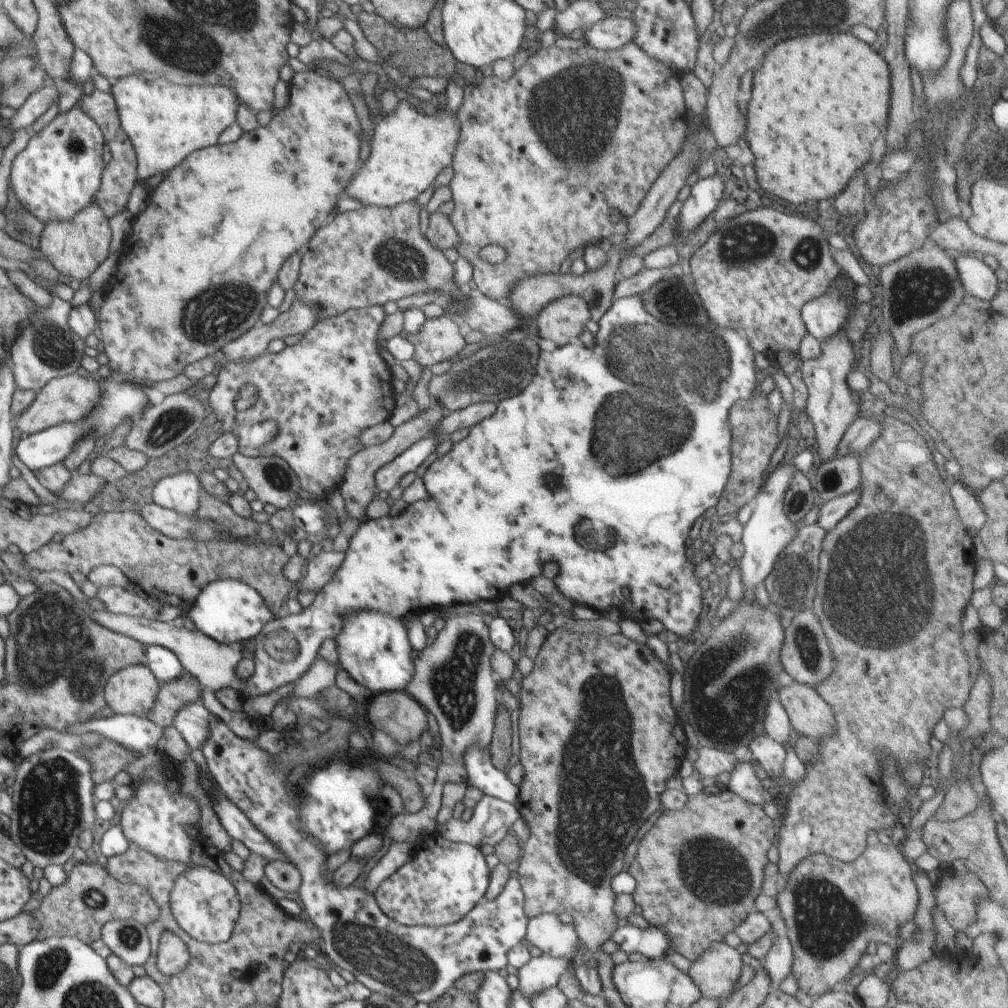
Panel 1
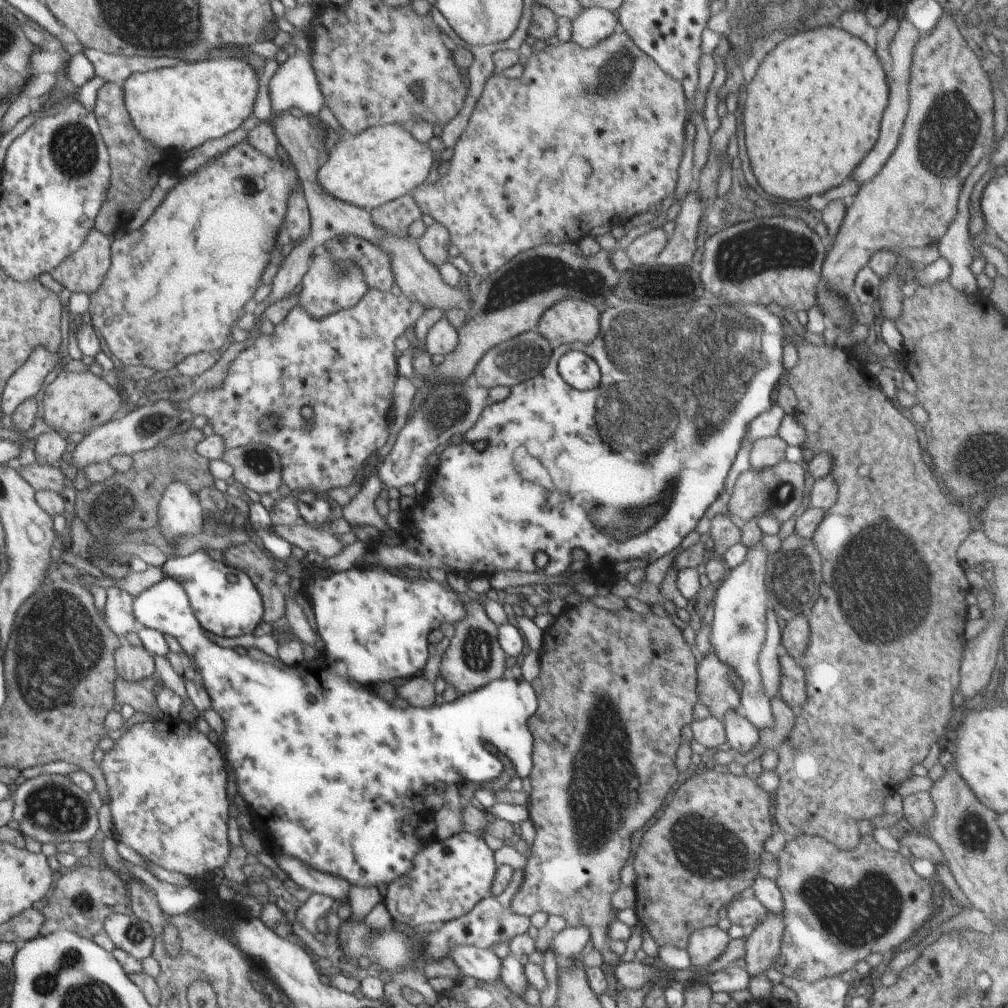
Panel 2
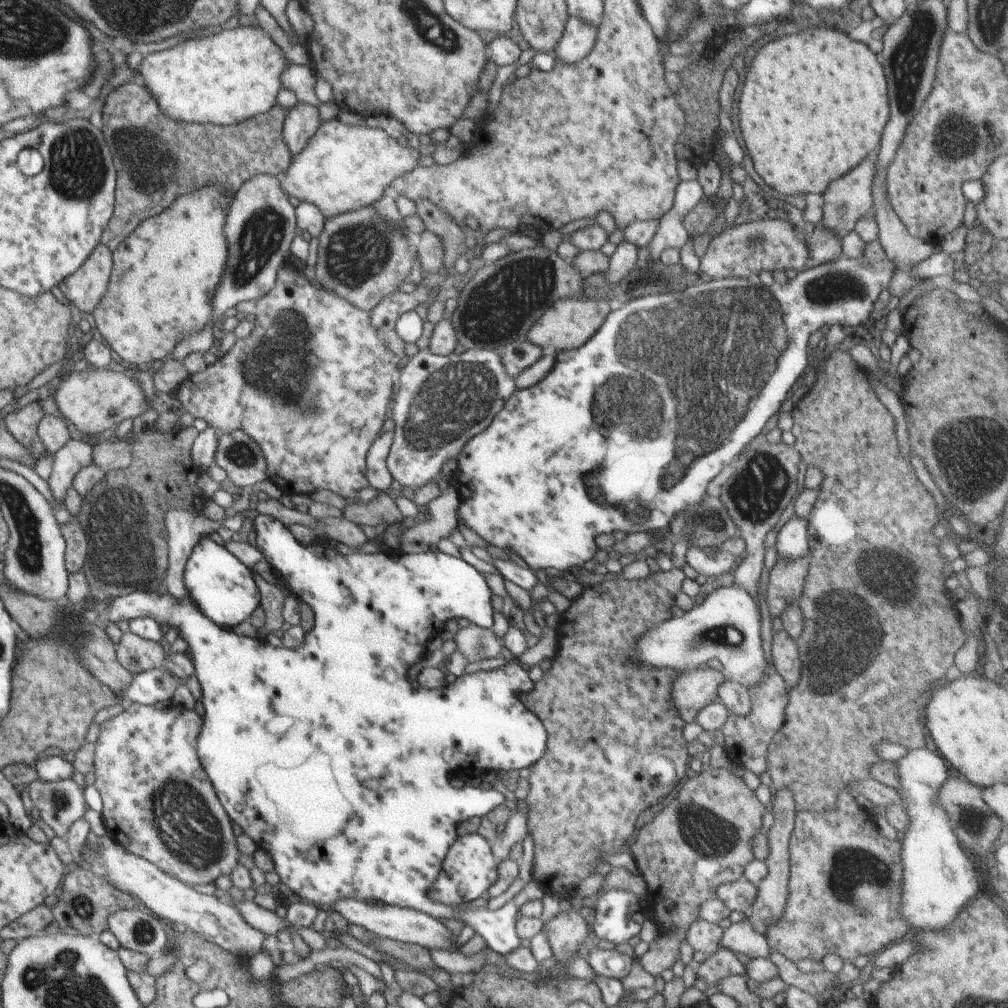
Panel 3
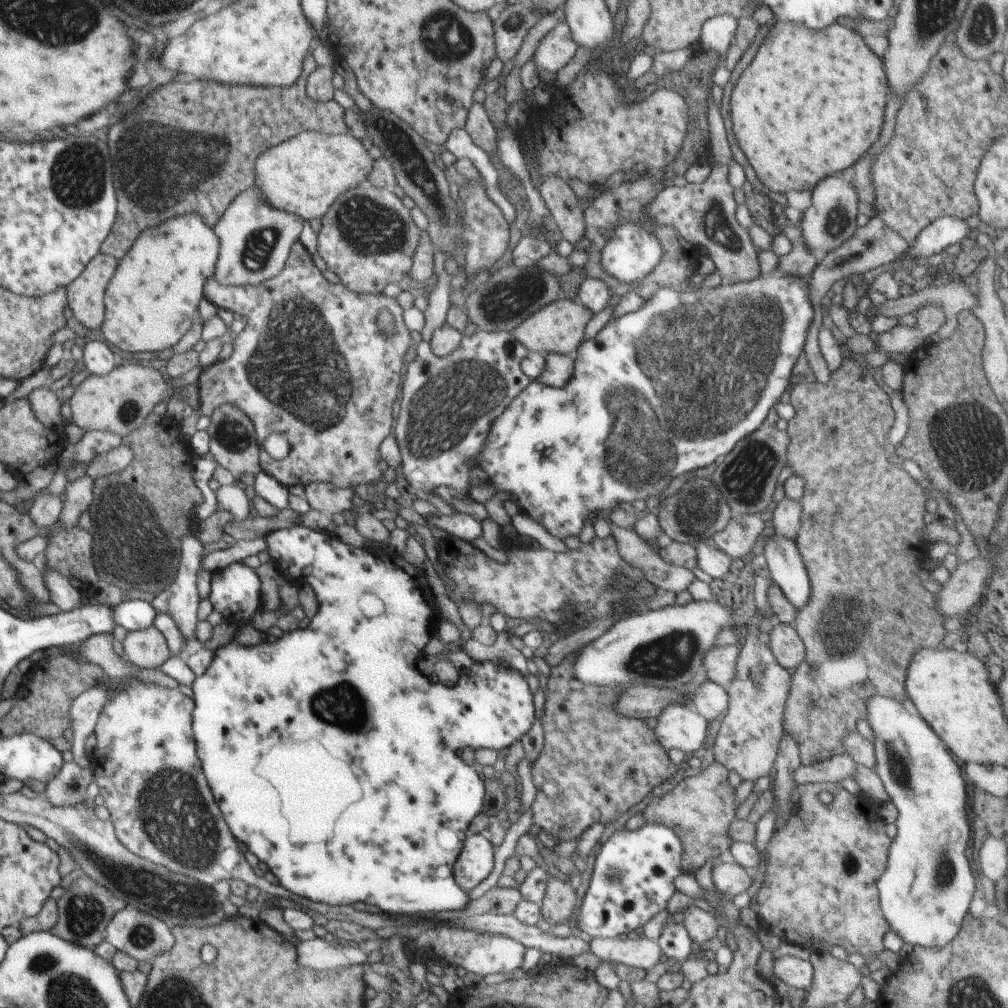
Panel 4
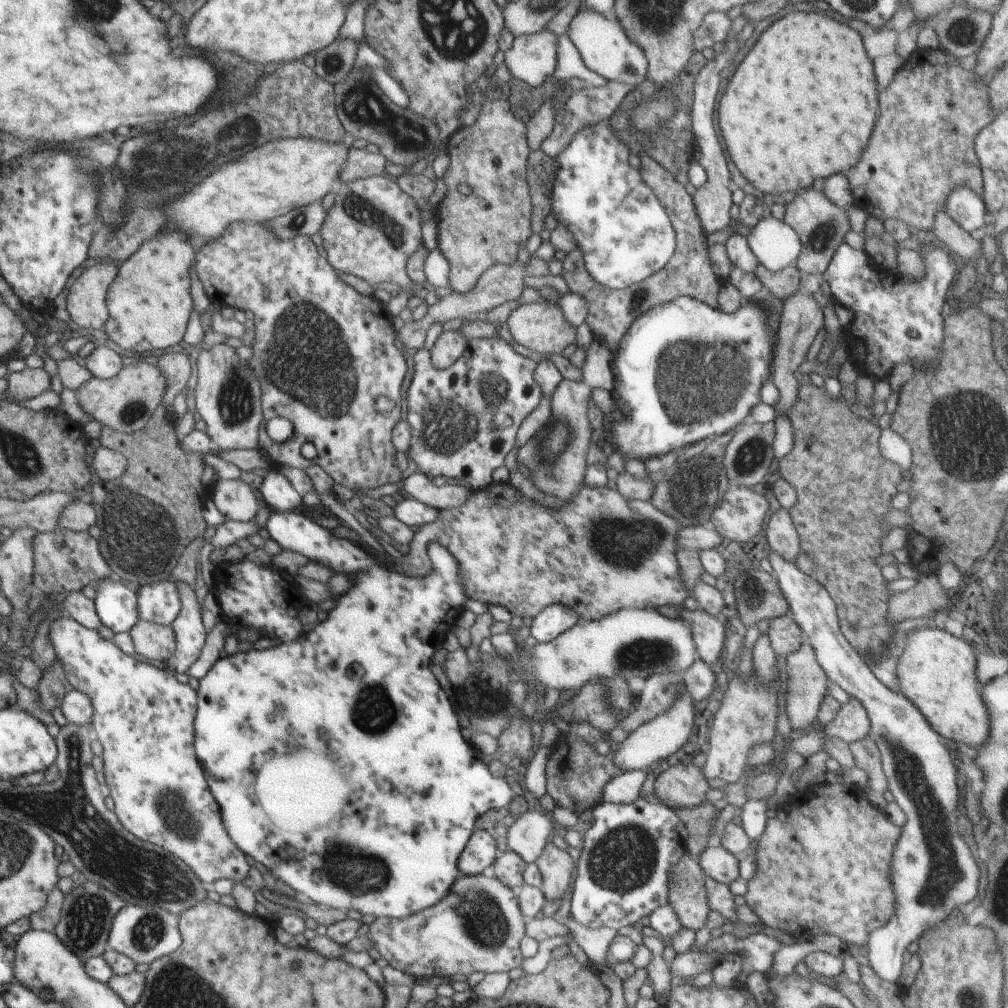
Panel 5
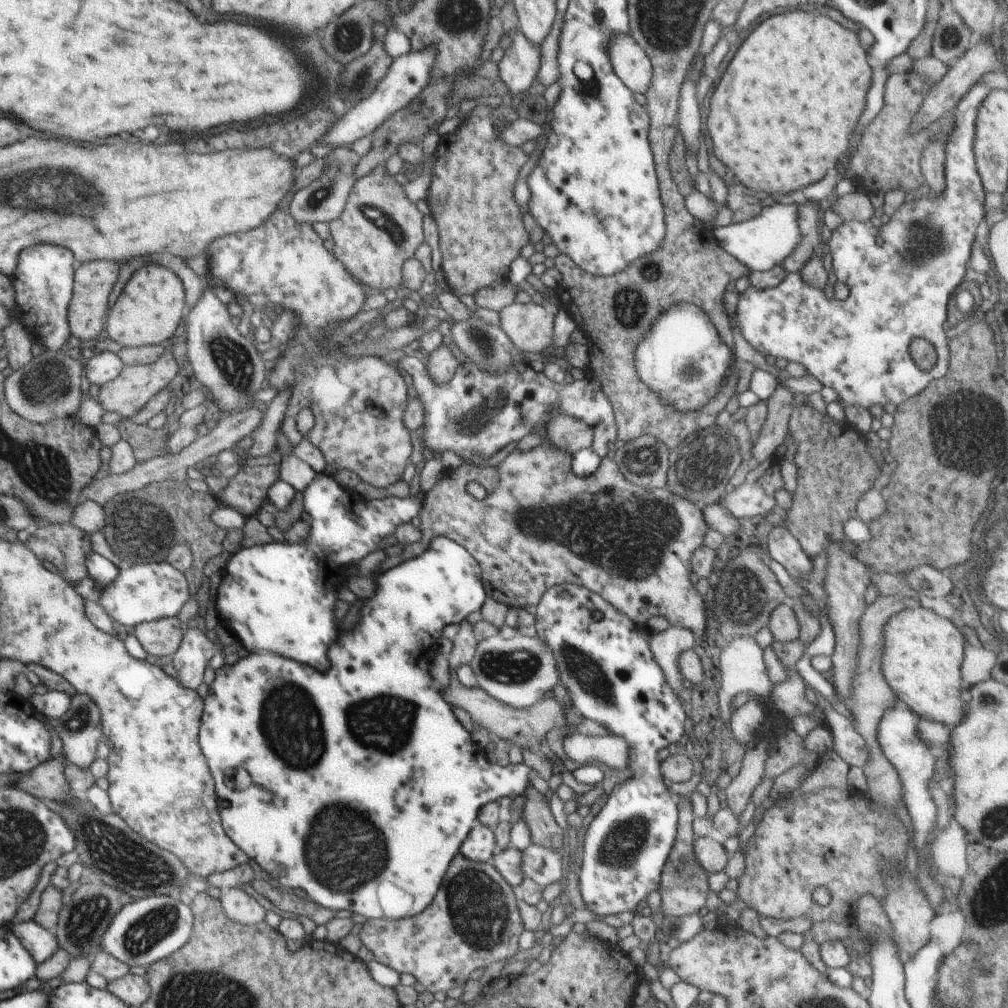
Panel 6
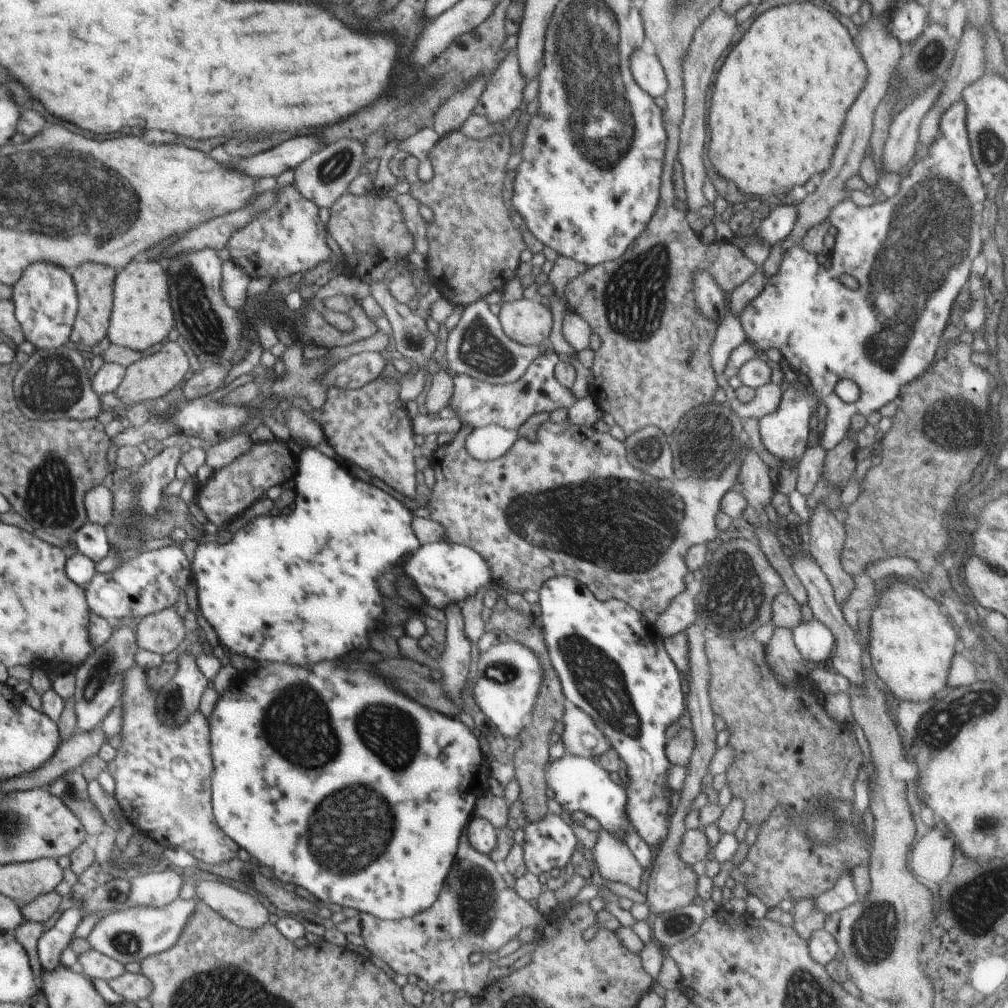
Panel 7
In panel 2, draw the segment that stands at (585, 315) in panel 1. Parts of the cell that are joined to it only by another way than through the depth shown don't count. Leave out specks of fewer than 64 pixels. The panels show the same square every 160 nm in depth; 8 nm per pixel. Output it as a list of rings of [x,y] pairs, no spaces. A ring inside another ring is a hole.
[[[570,297],[547,308],[537,328],[553,348],[572,343],[585,345],[597,338],[600,316],[601,312],[589,302]]]

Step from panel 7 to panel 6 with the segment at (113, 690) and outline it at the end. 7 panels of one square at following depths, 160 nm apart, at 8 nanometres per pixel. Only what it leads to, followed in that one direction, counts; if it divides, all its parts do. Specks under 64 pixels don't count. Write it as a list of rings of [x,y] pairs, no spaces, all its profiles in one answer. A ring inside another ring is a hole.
[[[76,692],[66,713],[58,718],[46,717],[46,720],[62,740],[67,762],[88,768],[103,737],[100,711],[94,701],[88,695]]]

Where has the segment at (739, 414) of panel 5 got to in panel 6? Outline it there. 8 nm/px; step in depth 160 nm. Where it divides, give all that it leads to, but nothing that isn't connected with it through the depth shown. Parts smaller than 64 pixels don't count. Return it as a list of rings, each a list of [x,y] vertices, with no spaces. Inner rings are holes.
[[[982,83],[976,84],[964,95],[964,98],[960,100],[958,106],[954,108],[953,115],[955,116],[955,129],[949,136],[945,146],[946,189],[943,198],[934,198],[932,192],[929,194],[929,199],[918,200],[918,202],[916,202],[914,198],[908,198],[891,217],[890,221],[886,225],[882,224],[880,230],[876,230],[870,221],[844,221],[838,229],[832,231],[828,244],[833,260],[833,272],[840,281],[848,285],[849,294],[846,300],[837,301],[835,298],[834,300],[828,300],[822,289],[811,288],[811,286],[808,286],[802,280],[801,273],[788,273],[781,284],[775,287],[759,289],[750,285],[744,292],[739,294],[735,313],[737,315],[740,332],[742,332],[742,336],[744,336],[744,338],[758,350],[758,352],[768,358],[786,358],[786,360],[791,361],[792,364],[803,365],[806,367],[806,370],[810,372],[810,375],[817,378],[823,386],[830,386],[830,388],[833,388],[838,393],[839,400],[844,407],[846,405],[855,404],[862,406],[862,408],[869,409],[870,406],[874,406],[874,404],[881,404],[884,406],[885,404],[888,404],[888,402],[893,402],[896,405],[899,405],[900,403],[906,402],[906,399],[922,392],[924,388],[933,385],[932,382],[937,378],[946,376],[950,362],[950,351],[948,347],[950,340],[946,338],[946,332],[944,331],[944,322],[946,322],[946,314],[948,314],[946,306],[948,306],[948,300],[950,300],[952,293],[956,292],[958,286],[964,284],[967,278],[971,276],[971,274],[968,274],[970,251],[972,244],[974,244],[979,224],[982,224],[985,214],[986,192],[975,165],[973,144],[978,109],[986,100],[987,95],[991,93],[991,90],[991,88]],[[680,301],[674,303],[668,310],[662,311],[658,318],[655,318],[648,327],[646,334],[635,344],[635,369],[637,370],[638,378],[660,399],[663,399],[668,407],[671,407],[674,411],[686,415],[687,413],[694,413],[695,411],[701,411],[707,404],[712,404],[714,400],[721,394],[721,389],[724,389],[730,382],[733,376],[739,376],[735,371],[735,346],[730,346],[724,343],[722,336],[719,332],[716,332],[716,327],[712,322],[712,319],[694,303],[688,301]],[[914,338],[924,338],[924,340],[931,342],[936,349],[937,360],[929,372],[920,370],[914,363],[914,360],[910,357],[910,350],[908,348],[910,348],[910,342],[912,342]]]

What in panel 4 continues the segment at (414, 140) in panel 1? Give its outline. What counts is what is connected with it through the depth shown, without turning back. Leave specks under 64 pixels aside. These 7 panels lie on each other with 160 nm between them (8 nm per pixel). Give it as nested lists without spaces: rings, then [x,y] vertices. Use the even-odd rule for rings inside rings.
[[[306,130],[292,138],[275,140],[274,147],[261,148],[254,162],[255,184],[252,187],[258,187],[265,194],[265,201],[310,221],[323,217],[340,195],[368,181],[375,160],[361,139],[348,132]]]

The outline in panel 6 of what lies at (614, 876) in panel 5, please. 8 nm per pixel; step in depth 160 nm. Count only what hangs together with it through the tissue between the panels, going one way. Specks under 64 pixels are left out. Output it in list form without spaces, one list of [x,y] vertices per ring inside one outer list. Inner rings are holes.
[[[559,584],[549,588],[537,604],[537,612],[535,615],[535,627],[537,636],[540,641],[548,645],[553,652],[555,661],[557,662],[557,669],[559,676],[565,684],[570,696],[571,704],[574,710],[583,717],[596,720],[597,723],[603,724],[608,734],[623,736],[627,743],[630,745],[631,753],[629,756],[629,768],[634,772],[634,778],[615,786],[609,794],[608,800],[604,807],[594,816],[592,822],[588,826],[584,834],[584,856],[582,858],[582,866],[579,870],[580,877],[580,894],[584,900],[585,908],[590,910],[596,916],[616,916],[622,912],[633,912],[640,909],[646,903],[647,896],[652,891],[659,890],[660,874],[662,868],[666,864],[666,858],[670,854],[672,847],[675,845],[675,838],[677,835],[677,824],[679,821],[678,814],[678,799],[674,793],[668,789],[663,774],[661,773],[661,764],[658,762],[658,751],[664,747],[673,747],[678,743],[680,736],[684,733],[684,722],[686,722],[686,713],[682,707],[680,699],[673,693],[673,690],[668,686],[662,669],[656,664],[653,654],[649,647],[649,635],[645,632],[643,627],[636,626],[633,620],[614,608],[608,601],[604,600],[602,596],[593,593],[586,587],[573,585],[573,584]]]

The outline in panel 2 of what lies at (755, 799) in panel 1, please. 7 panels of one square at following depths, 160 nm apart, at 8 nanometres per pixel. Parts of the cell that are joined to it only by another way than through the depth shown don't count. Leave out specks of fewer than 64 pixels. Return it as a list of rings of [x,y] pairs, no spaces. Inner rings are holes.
[[[737,710],[725,713],[724,725],[728,748],[736,748],[746,754],[752,752],[756,748],[756,744],[760,742],[759,730],[748,723]]]

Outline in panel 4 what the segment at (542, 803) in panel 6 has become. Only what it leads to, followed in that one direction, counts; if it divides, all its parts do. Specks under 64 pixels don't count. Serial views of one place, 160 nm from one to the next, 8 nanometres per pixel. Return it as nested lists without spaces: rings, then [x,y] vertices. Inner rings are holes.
[[[551,876],[541,907],[541,918],[546,919],[551,926],[567,922],[572,924],[570,916],[576,912],[576,890],[570,882],[562,882]]]

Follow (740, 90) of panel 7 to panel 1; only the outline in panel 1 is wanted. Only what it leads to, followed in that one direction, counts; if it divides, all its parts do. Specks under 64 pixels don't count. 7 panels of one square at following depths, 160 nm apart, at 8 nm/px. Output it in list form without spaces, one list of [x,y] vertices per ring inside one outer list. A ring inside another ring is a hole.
[[[851,32],[835,33],[835,34],[802,34],[795,38],[790,38],[776,44],[772,50],[766,52],[760,66],[754,70],[752,96],[747,103],[747,113],[745,121],[747,122],[746,140],[750,146],[750,150],[755,156],[755,171],[757,174],[758,184],[768,194],[773,194],[790,202],[790,204],[802,204],[802,202],[810,202],[816,198],[825,207],[836,196],[838,196],[845,186],[867,167],[869,161],[872,160],[872,144],[876,142],[876,138],[880,136],[884,124],[889,122],[889,110],[891,109],[891,72],[889,71],[887,62],[881,53],[876,54],[866,42],[856,40]]]

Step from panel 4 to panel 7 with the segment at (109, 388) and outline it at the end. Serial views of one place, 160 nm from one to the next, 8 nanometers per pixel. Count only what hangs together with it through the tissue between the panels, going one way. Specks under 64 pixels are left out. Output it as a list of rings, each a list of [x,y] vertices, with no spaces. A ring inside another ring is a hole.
[[[167,341],[158,352],[142,357],[138,362],[125,368],[122,382],[113,393],[123,402],[124,409],[146,400],[153,401],[168,394],[177,384],[182,385],[188,368],[190,362],[182,348],[176,341]]]

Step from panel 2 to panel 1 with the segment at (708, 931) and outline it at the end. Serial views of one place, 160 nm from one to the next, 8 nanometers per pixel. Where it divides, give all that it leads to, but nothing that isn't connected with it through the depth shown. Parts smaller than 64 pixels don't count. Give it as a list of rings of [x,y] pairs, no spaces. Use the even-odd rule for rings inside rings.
[[[725,942],[714,943],[689,969],[702,999],[712,999],[723,1007],[737,989],[734,987],[742,972],[742,955]]]

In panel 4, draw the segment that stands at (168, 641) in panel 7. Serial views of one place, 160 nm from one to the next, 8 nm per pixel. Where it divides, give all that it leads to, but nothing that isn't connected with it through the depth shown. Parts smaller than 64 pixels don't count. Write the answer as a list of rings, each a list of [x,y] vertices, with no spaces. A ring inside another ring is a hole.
[[[154,626],[128,632],[119,650],[137,669],[156,669],[171,657],[164,634]]]

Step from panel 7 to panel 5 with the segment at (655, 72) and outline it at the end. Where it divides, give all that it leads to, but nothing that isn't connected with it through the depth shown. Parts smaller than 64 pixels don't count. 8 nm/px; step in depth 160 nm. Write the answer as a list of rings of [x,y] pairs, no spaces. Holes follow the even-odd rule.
[[[582,9],[571,20],[567,35],[580,53],[585,67],[607,81],[640,84],[646,78],[648,63],[645,52],[626,34],[616,16],[603,15],[594,9]]]

